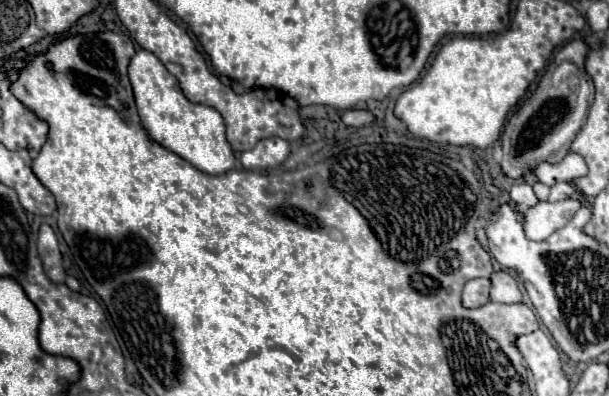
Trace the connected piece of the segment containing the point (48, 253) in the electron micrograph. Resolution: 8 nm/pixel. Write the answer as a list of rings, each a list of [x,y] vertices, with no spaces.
[[[48,223],[40,225],[38,231],[38,253],[42,257],[44,263],[44,271],[46,275],[54,281],[54,283],[62,283],[66,273],[62,269],[62,255],[58,251],[58,239],[52,231],[52,227]]]

